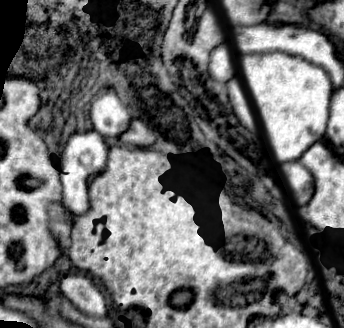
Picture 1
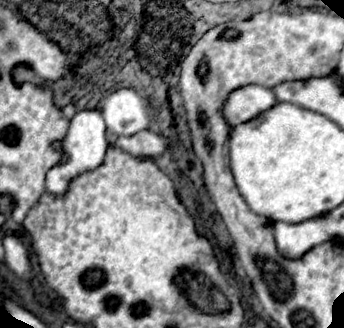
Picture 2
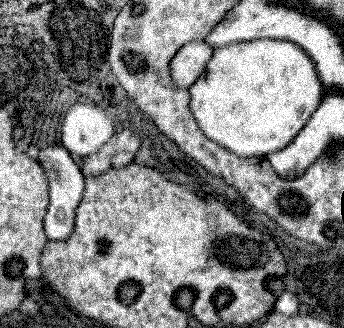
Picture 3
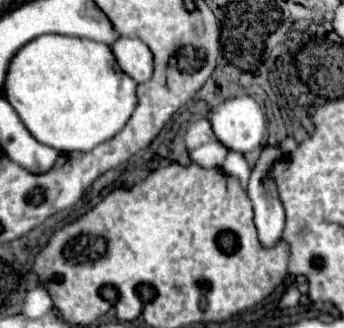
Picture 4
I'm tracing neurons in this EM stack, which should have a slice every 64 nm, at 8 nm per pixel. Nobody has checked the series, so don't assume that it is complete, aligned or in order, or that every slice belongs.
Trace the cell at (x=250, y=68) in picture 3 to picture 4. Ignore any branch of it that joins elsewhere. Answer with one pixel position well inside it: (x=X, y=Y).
(x=69, y=93)

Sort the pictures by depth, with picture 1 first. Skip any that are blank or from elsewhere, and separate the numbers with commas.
1, 2, 3, 4

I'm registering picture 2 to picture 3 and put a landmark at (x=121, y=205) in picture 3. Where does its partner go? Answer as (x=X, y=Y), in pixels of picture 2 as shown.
(x=127, y=199)

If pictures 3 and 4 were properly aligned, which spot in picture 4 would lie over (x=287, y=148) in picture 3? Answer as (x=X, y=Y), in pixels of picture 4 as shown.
(x=43, y=144)

